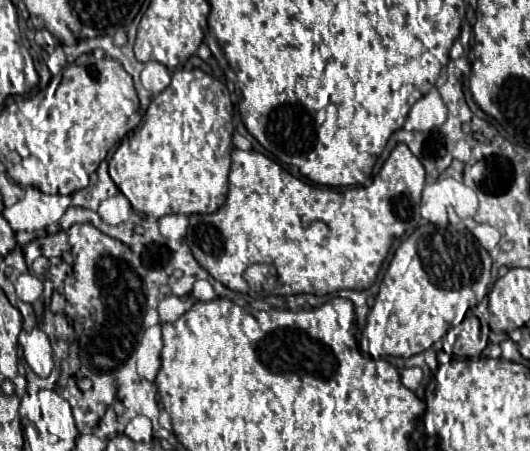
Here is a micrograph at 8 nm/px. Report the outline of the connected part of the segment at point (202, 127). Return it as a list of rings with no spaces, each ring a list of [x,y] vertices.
[[[200,68],[178,69],[172,74],[172,84],[150,102],[140,126],[122,140],[108,161],[110,178],[136,212],[152,218],[162,218],[166,214],[210,214],[226,202],[230,154],[234,150],[232,106],[226,86]]]

